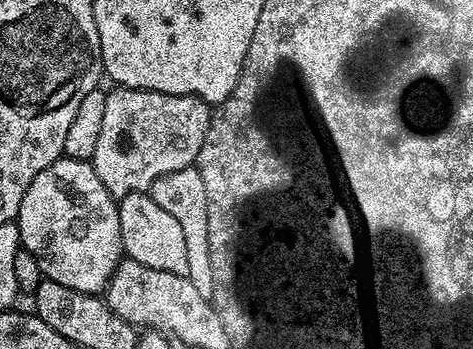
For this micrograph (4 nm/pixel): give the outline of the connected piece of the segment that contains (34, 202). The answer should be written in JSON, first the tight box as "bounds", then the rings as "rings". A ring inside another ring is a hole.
{"bounds":[17,157,124,296],"rings":[[[64,157],[49,165],[49,169],[41,169],[41,173],[33,177],[33,185],[29,185],[21,201],[17,222],[22,250],[39,262],[46,278],[69,285],[69,289],[77,289],[81,293],[98,296],[106,292],[107,284],[119,268],[119,260],[124,258],[119,205],[105,185],[101,185],[101,177],[97,177],[95,168],[88,160]]]}

